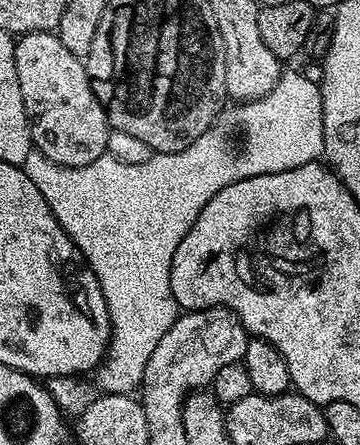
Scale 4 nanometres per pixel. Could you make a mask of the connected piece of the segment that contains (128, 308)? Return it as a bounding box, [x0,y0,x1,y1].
[20,72,323,394]

